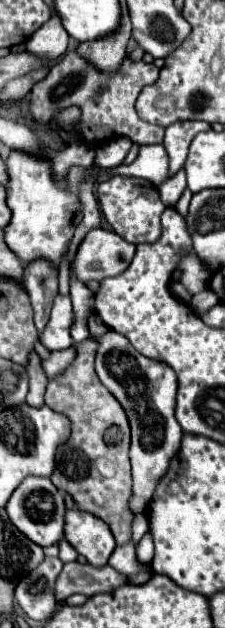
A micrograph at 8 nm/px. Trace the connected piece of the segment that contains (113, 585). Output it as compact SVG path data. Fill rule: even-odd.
M66 563L58 581L56 581L56 597L58 601L82 593L82 595L96 595L96 593L112 593L118 587L126 585L126 577L114 571L110 565L92 567L80 563Z

